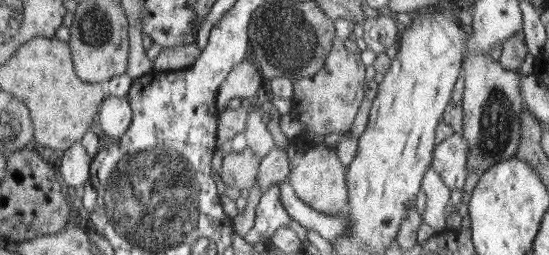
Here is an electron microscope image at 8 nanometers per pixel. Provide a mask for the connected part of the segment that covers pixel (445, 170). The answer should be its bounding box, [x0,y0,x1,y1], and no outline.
[435,133,469,190]

